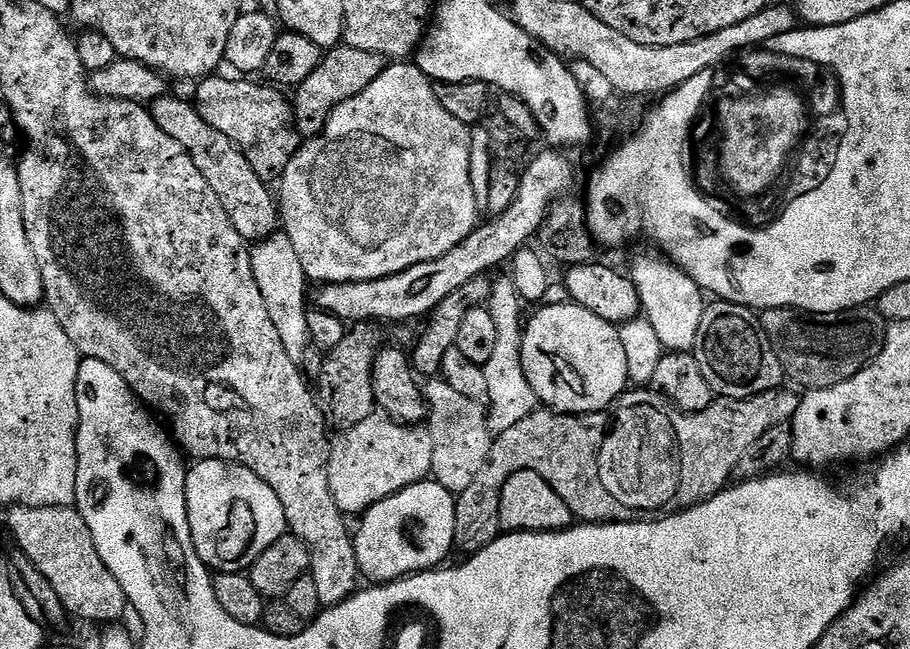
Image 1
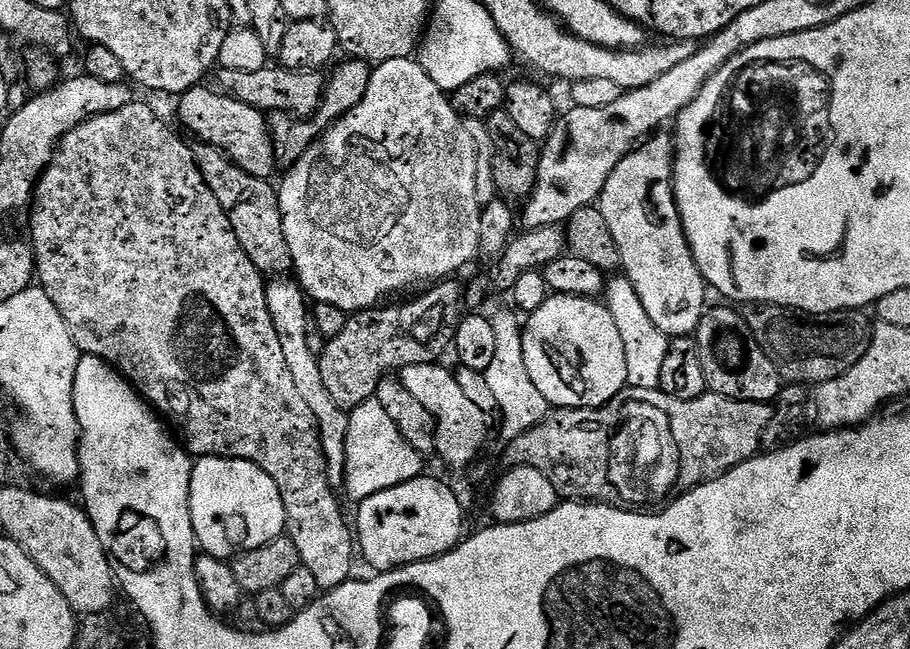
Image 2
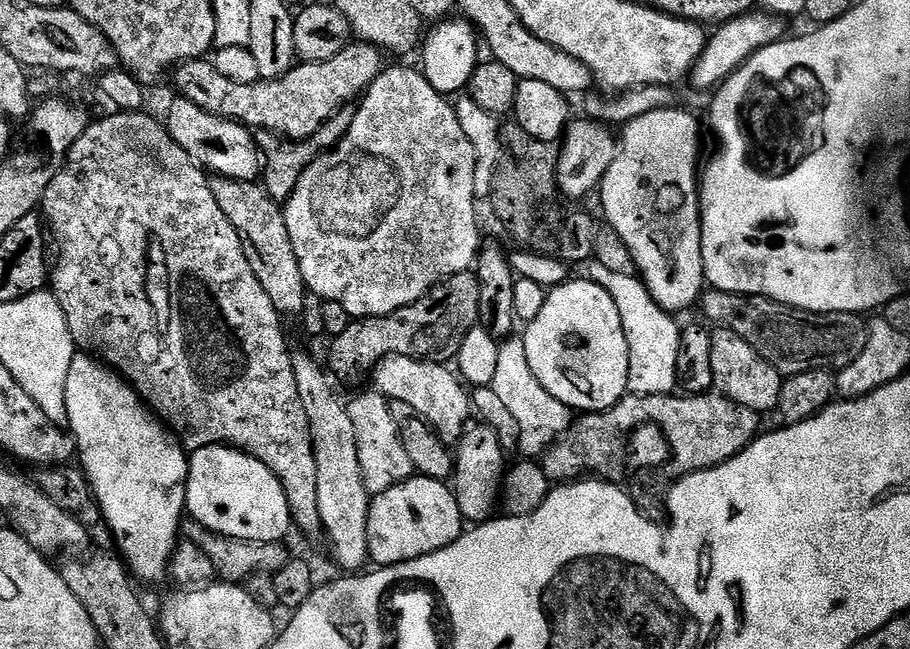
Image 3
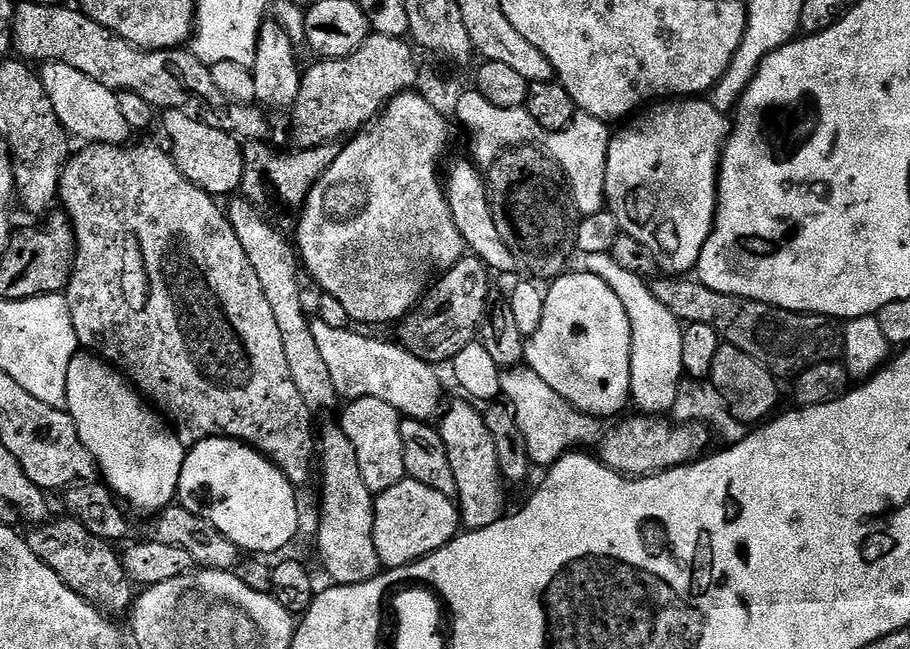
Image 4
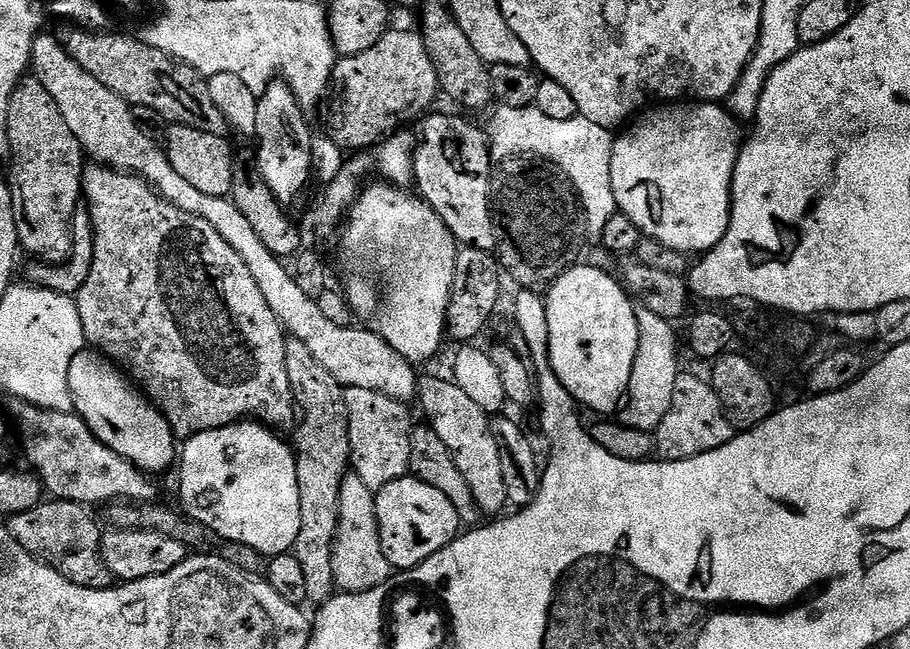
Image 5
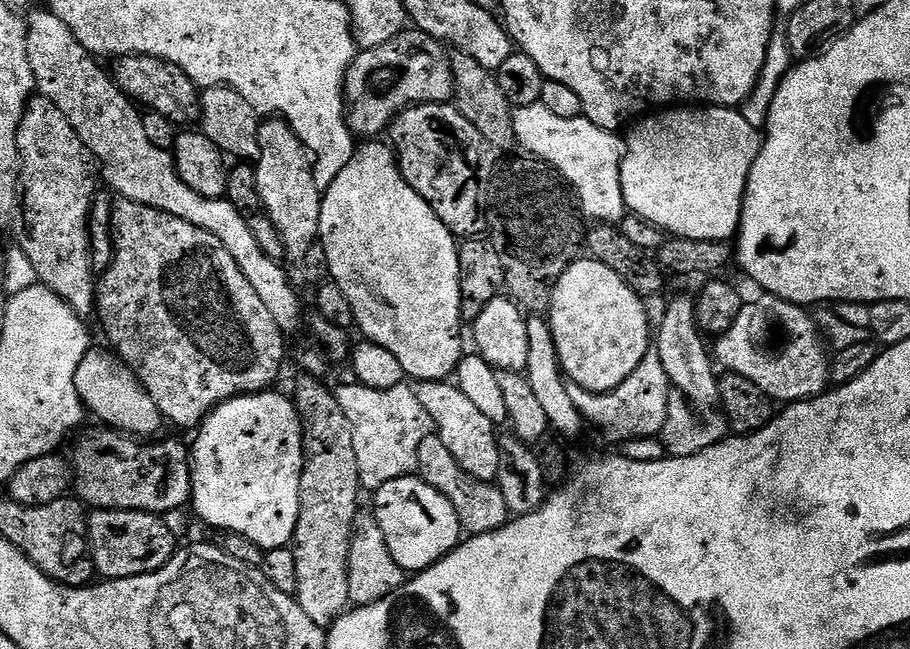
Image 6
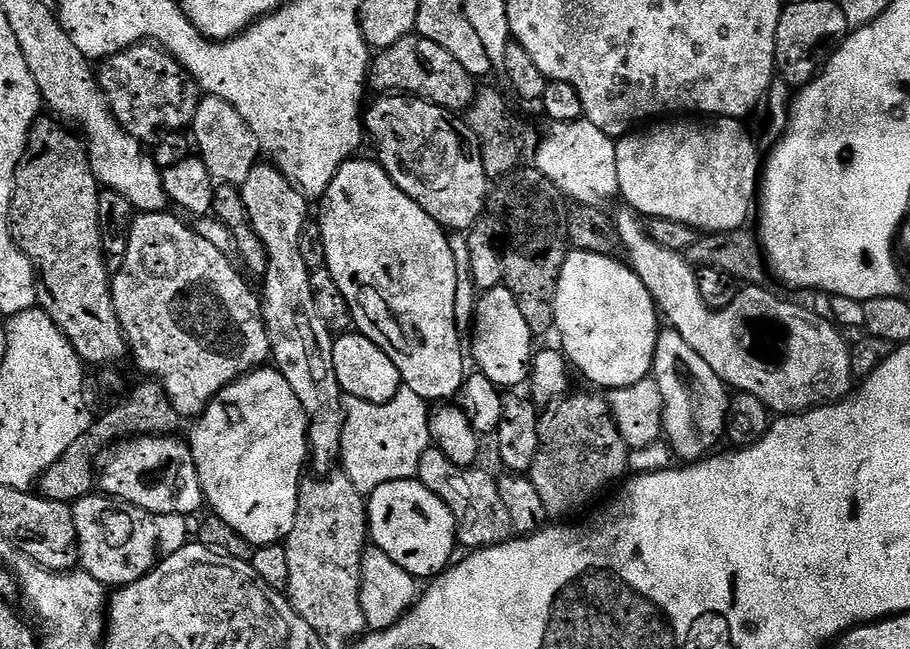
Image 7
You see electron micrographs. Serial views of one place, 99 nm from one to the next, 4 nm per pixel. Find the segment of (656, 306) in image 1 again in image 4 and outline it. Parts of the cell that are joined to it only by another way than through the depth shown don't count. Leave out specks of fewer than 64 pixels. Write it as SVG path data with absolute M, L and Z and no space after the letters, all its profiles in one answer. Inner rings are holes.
M676 98L671 102L660 102L655 105L653 112L645 111L641 120L633 119L629 128L624 128L613 135L608 144L608 165L606 166L606 190L604 199L607 211L618 218L618 226L623 235L634 238L650 250L656 259L656 267L664 274L688 274L695 269L702 254L702 246L706 246L708 236L712 232L712 225L716 223L716 190L718 187L718 173L720 171L720 156L724 153L724 146L730 135L730 120L727 115L714 110L711 99L708 98Z

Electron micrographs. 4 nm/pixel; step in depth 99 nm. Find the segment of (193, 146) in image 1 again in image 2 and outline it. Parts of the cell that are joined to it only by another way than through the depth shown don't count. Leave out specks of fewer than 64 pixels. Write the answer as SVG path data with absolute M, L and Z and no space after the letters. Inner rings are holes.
M197 143L192 148L192 156L200 167L206 186L210 186L222 210L226 210L230 226L234 226L234 234L238 234L242 250L246 250L246 258L250 258L250 262L254 262L265 277L280 278L291 273L292 255L286 242L286 230L282 230L279 191L269 181L246 174L246 170L242 170L225 152L220 152L214 146Z

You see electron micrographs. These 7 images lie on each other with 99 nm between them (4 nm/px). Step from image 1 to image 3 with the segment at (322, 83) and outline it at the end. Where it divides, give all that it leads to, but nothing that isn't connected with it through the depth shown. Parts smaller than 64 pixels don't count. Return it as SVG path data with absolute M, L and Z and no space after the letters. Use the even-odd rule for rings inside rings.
M352 106L339 108L317 132L310 134L310 138L305 140L289 140L277 136L274 132L257 131L255 137L256 143L260 145L262 157L262 183L270 194L270 198L274 198L281 206L287 204L298 186L298 178L306 174L306 166L313 164L324 153L331 152L336 145L342 142L342 138L346 138L350 130L350 122L354 122L355 113L356 108Z

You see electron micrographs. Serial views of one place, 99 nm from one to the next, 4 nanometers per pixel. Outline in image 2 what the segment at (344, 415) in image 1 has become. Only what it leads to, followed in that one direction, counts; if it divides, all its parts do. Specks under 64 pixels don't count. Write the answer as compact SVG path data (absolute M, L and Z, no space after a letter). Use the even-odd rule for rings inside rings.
M445 278L433 283L424 291L428 290L429 292L422 293L417 300L408 300L405 304L392 304L389 308L384 308L385 306L364 308L361 312L351 313L346 327L342 329L342 334L338 334L333 340L323 345L324 353L321 351L318 356L322 370L322 383L338 407L351 410L362 406L362 402L375 397L377 386L391 373L388 372L391 368L399 370L417 361L421 364L435 364L447 348L449 351L453 347L456 327L460 325L462 319L464 288L456 278Z

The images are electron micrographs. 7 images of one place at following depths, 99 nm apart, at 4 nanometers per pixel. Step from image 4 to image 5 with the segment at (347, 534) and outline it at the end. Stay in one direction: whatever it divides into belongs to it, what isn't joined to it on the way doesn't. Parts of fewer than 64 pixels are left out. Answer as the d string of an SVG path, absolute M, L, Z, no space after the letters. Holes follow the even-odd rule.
M355 474L345 475L338 494L338 526L332 543L334 582L341 593L374 590L382 582L392 579L394 569L386 558L380 541L380 527L376 517L376 492Z

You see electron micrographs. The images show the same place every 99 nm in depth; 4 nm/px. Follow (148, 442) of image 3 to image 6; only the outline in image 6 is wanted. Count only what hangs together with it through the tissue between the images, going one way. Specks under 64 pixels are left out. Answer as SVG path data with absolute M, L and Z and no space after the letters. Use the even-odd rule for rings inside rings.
M89 347L82 362L78 362L78 374L74 374L74 386L85 409L91 415L93 412L104 423L101 425L115 426L125 434L135 434L140 438L155 437L159 433L156 431L162 426L165 427L164 415L160 413L154 398L150 398L135 373L114 351L104 348Z

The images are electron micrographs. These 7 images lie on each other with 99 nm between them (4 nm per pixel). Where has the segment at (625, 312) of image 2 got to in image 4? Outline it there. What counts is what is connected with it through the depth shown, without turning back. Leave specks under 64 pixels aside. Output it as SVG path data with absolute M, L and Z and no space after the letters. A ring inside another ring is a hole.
M573 251L568 259L575 271L594 274L594 278L602 278L614 294L618 294L618 302L626 310L626 318L630 318L630 338L632 339L632 357L630 358L630 397L633 405L637 404L644 414L668 414L675 406L675 395L678 394L681 381L685 379L682 366L682 321L658 298L654 298L649 281L638 278L638 274L630 274L623 266L614 262L611 254L586 254Z

